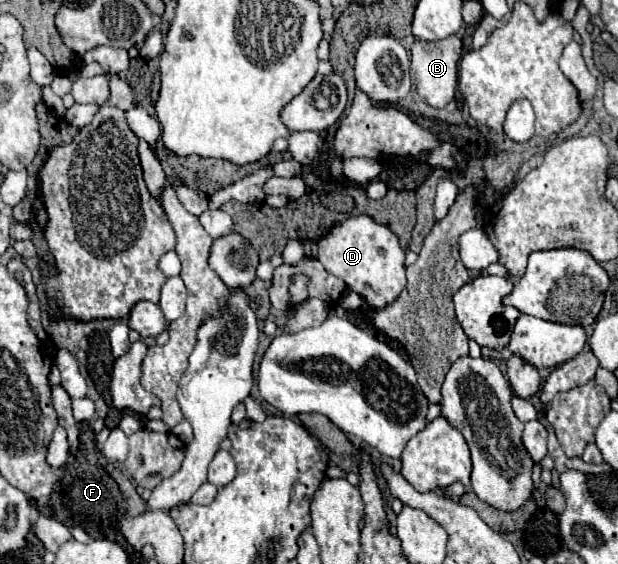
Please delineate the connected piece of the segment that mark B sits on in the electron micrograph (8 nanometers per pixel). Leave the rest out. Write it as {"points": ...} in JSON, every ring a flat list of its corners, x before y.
{"points":[[452,34,444,40,436,42,424,42,416,40,412,44,412,64,410,64,410,76,416,82,416,90,420,98,434,106,434,108,444,108,448,102,455,98,456,84,458,84,458,60,462,56,462,40]]}

